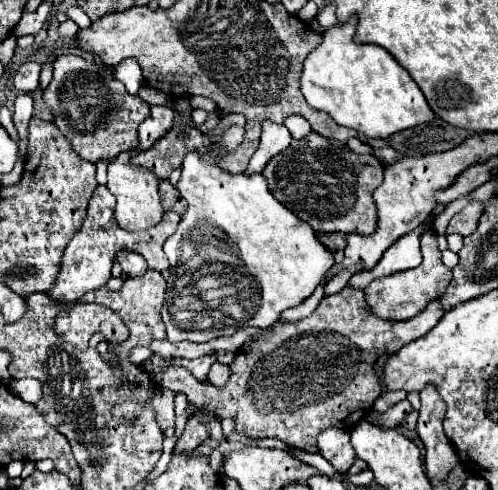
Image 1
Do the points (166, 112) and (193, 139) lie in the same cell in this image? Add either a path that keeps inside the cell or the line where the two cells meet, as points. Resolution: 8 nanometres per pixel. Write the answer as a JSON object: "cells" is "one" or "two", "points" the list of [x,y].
{"cells":"two","points":[[132,153],[148,151],[159,139],[161,139],[161,137],[164,137],[167,133],[169,133],[169,131],[176,124]]}

